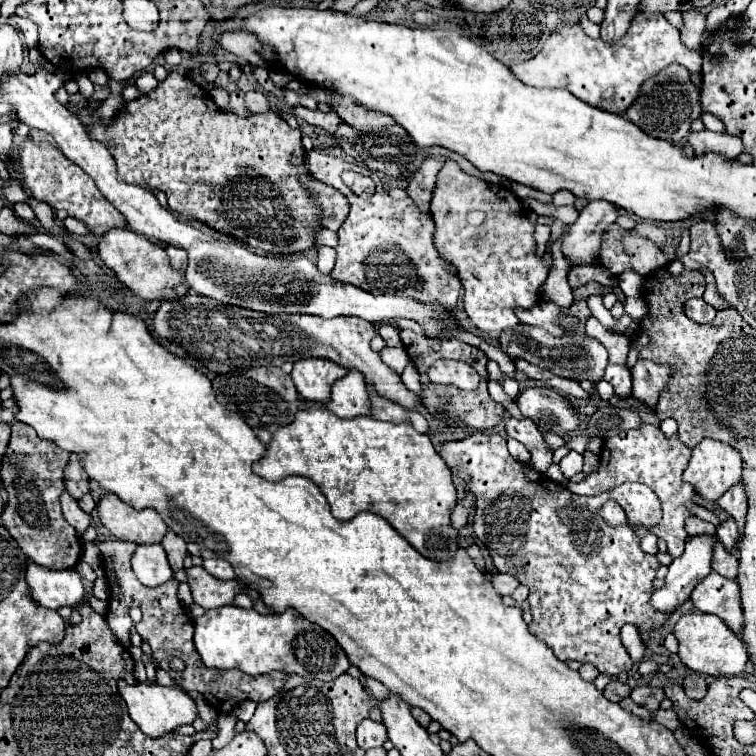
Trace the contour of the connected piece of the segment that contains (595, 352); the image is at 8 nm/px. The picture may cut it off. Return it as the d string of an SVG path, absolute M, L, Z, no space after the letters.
M591 339L591 381L593 383L599 383L603 379L607 363L609 363L607 349L597 339Z

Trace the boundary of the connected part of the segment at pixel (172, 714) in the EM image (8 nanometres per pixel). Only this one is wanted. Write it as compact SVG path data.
M119 681L119 693L121 693L121 697L125 699L125 703L129 707L131 719L149 737L161 737L161 735L173 733L181 725L193 725L193 721L197 719L197 705L189 697L189 693L185 693L183 689L163 687L163 685L149 685L149 683L127 685L125 681Z

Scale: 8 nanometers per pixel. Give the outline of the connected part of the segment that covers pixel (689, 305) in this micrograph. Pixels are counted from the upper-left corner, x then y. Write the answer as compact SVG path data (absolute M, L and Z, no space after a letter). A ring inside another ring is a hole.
M691 298L685 303L684 312L687 317L698 324L705 324L713 321L716 316L716 309L706 303L703 298Z

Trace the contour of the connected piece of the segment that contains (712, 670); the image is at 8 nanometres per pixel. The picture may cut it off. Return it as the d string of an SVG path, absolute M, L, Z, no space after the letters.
M687 613L675 625L675 637L679 641L679 659L695 673L705 673L711 677L733 677L745 671L747 655L745 645L733 631L717 617L707 613Z

